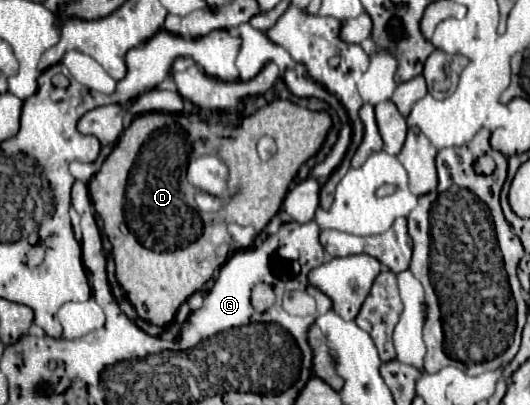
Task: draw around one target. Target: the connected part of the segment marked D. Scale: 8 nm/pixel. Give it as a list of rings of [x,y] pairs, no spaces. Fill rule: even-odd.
[[[274,100],[272,104],[266,104],[254,116],[242,118],[240,126],[236,128],[226,124],[200,122],[196,114],[182,116],[182,114],[150,112],[136,116],[120,136],[116,148],[106,158],[98,174],[90,180],[90,198],[96,214],[104,222],[104,230],[112,244],[116,278],[124,288],[124,292],[128,294],[138,316],[160,328],[172,324],[178,308],[214,276],[216,268],[220,268],[230,258],[230,254],[236,252],[236,250],[218,250],[220,244],[234,244],[226,224],[228,222],[236,222],[240,226],[254,224],[254,228],[264,230],[266,224],[280,210],[288,186],[296,178],[300,166],[320,150],[330,126],[332,122],[326,112],[310,112],[308,108],[296,106],[288,100]],[[262,136],[272,136],[278,146],[278,152],[266,162],[262,162],[256,152],[256,142]],[[202,146],[208,146],[208,152],[214,152],[220,158],[224,158],[230,168],[232,198],[224,208],[220,208],[214,214],[202,214],[194,206],[194,190],[186,180],[188,160],[190,156],[200,156]]]

